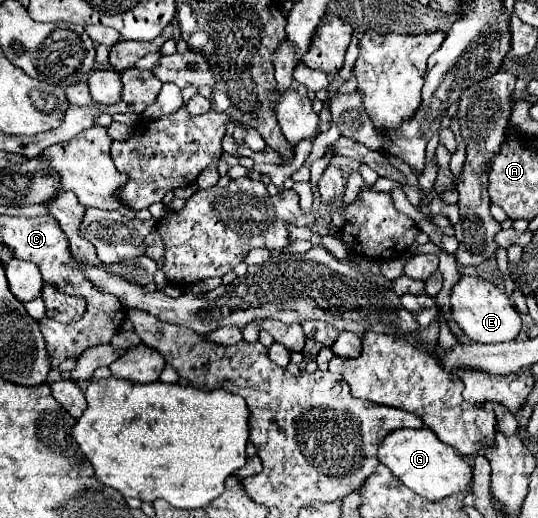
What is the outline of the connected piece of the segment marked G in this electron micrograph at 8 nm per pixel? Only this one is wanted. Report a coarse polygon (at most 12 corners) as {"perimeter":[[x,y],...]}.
{"perimeter":[[430,429],[392,431],[378,449],[408,489],[440,501],[472,467]]}

